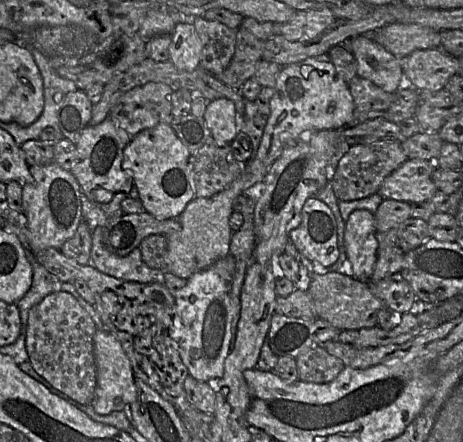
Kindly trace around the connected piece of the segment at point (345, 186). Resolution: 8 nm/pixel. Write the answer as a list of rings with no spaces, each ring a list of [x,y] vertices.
[[[400,140],[351,144],[334,169],[331,183],[335,196],[338,200],[352,201],[377,193],[384,179],[406,160]]]

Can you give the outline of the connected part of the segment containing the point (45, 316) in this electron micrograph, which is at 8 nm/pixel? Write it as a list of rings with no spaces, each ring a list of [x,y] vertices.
[[[57,290],[34,306],[28,316],[26,350],[34,371],[52,387],[80,404],[91,404],[96,391],[94,322],[68,292]]]

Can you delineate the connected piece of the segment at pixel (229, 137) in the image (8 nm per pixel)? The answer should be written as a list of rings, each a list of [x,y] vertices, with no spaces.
[[[227,98],[207,102],[203,119],[218,146],[230,144],[237,135],[235,115],[235,104]]]

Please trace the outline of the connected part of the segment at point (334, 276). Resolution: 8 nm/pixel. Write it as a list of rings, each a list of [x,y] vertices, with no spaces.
[[[339,272],[313,273],[307,292],[312,298],[317,318],[341,330],[358,330],[377,326],[378,312],[384,306],[370,290],[367,281],[359,281]]]

